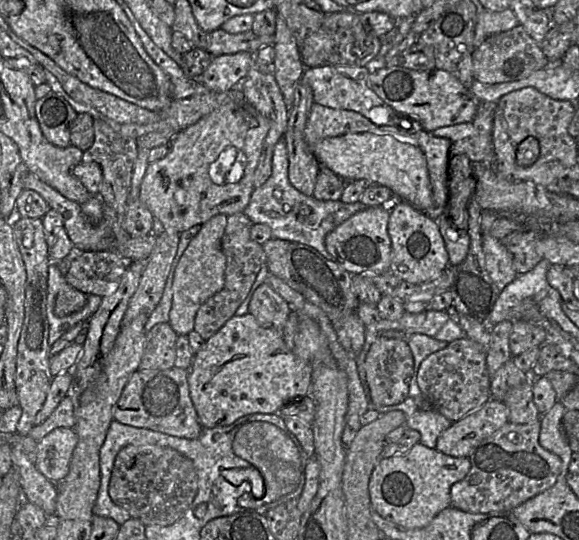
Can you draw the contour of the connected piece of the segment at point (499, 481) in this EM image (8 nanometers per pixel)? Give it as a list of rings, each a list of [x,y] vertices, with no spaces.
[[[540,421],[528,424],[507,423],[497,432],[479,443],[468,457],[471,467],[468,474],[450,488],[451,507],[467,513],[510,514],[530,498],[551,488],[561,472],[561,459],[544,449],[539,443]]]

